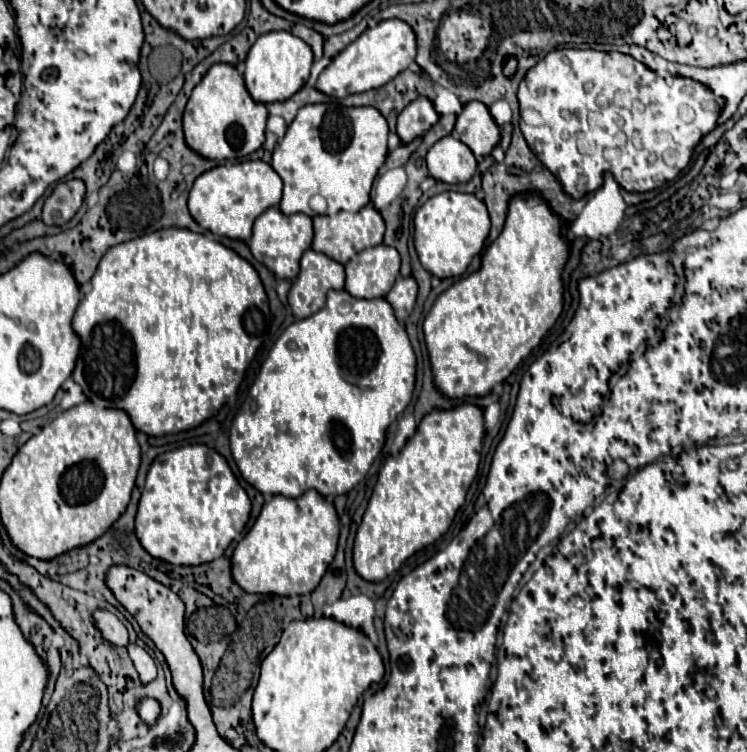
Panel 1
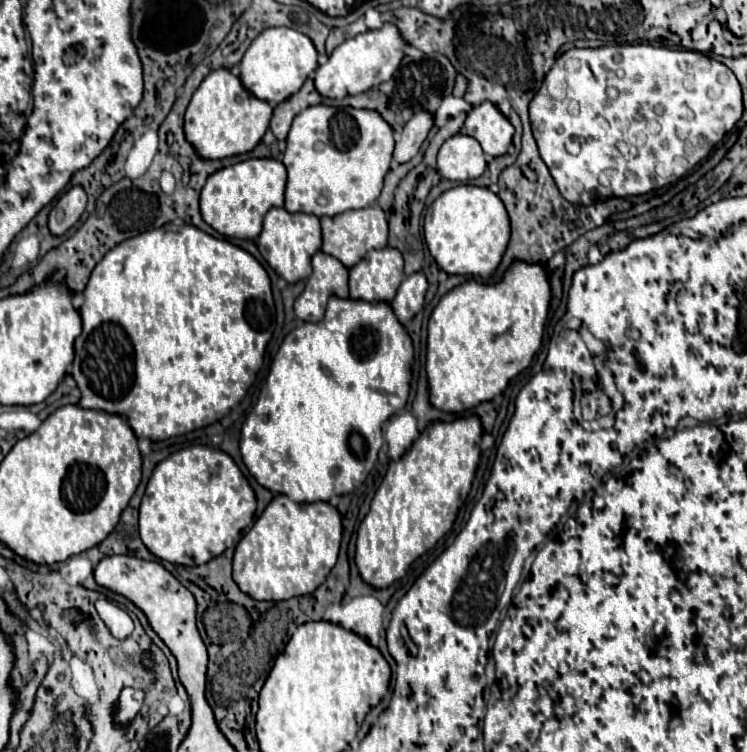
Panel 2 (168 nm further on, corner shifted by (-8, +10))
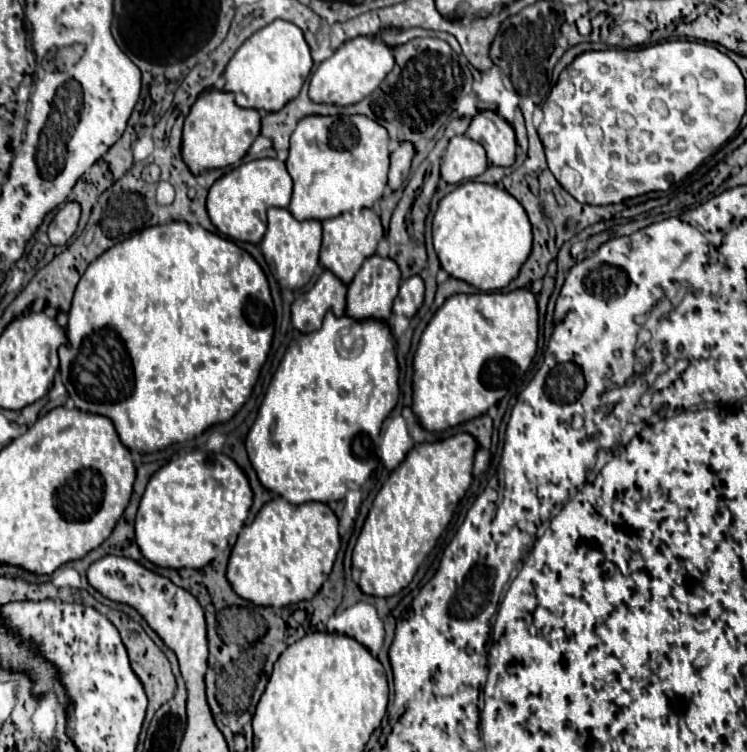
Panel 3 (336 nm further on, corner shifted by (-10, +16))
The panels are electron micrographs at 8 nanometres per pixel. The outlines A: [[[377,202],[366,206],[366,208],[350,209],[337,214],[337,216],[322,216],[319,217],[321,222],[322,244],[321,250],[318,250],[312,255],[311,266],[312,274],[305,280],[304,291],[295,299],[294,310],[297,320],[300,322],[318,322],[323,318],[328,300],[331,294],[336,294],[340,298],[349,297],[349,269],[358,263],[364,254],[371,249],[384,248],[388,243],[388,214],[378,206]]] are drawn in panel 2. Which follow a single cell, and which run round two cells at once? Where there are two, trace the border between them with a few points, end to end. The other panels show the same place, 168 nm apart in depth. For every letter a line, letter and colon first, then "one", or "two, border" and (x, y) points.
A: two, border (321, 250), (337, 257), (349, 268)

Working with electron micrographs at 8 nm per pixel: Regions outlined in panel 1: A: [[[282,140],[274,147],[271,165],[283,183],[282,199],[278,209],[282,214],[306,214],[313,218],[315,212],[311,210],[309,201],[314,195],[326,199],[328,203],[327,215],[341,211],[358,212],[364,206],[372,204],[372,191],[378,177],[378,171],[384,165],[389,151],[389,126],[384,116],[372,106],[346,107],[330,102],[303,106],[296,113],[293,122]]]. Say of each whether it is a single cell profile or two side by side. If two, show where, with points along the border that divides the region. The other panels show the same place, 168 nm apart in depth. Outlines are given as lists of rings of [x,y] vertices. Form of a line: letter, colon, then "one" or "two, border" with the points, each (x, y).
A: one

